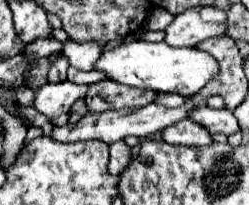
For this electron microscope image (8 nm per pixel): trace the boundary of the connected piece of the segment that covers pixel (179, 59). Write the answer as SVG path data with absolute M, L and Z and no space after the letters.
M133 39L131 43L105 51L95 63L95 69L105 71L109 79L129 87L141 87L141 89L163 91L163 93L179 93L183 97L191 97L199 93L211 79L219 75L217 61L205 51L199 51L195 47L177 49L177 47L169 47L163 41L149 43L141 39Z

